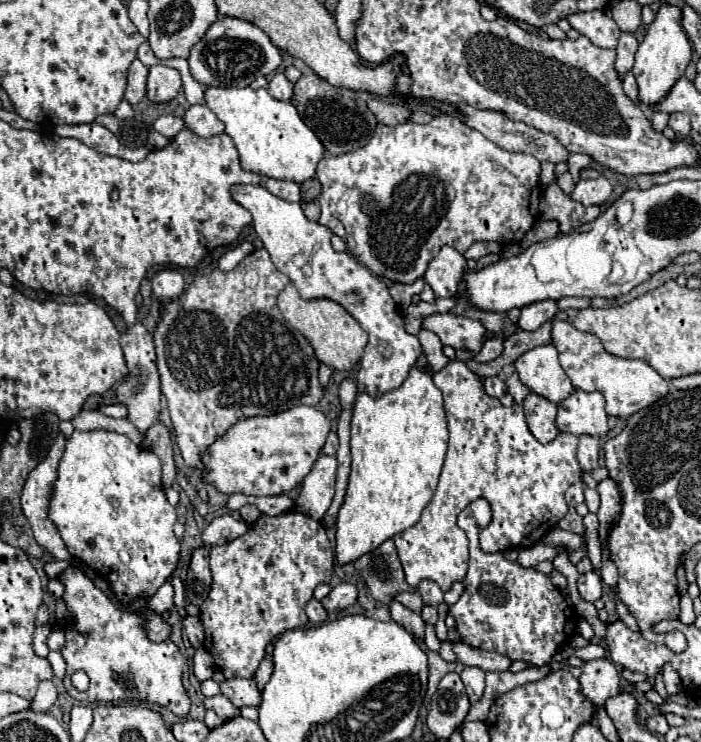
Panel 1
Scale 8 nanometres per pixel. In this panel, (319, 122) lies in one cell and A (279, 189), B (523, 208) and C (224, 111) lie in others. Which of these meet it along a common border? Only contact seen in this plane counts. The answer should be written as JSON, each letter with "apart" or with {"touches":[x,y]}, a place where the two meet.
{"A":"apart","B":{"touches":[355,149]},"C":{"touches":[308,126]}}

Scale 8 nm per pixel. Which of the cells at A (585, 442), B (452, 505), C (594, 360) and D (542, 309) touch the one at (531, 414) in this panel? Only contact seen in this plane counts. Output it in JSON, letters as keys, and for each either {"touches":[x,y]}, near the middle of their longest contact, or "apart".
{"A":"apart","B":{"touches":[530,430]},"C":"apart","D":"apart"}

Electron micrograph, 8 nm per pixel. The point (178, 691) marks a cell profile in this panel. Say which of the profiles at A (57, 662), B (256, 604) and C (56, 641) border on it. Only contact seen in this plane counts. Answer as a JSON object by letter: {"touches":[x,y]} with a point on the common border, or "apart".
{"A":{"touches":[65,664]},"B":"apart","C":{"touches":[65,640]}}

